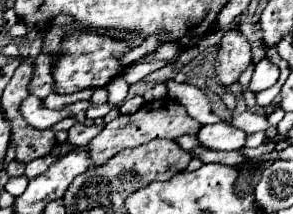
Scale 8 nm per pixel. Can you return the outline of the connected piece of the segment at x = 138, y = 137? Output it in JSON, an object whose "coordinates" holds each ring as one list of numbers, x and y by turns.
{"coordinates":[[157,100,157,102,147,102,141,110,137,110,135,114,129,116,119,116,113,122,109,122,95,138,93,142,89,142,89,154,95,162,95,166,105,164,111,156,115,156,119,150,125,148,135,148,141,144,147,144,155,138,169,138,169,140,177,140,183,134,195,134,201,128,201,124,197,120,193,120,185,106,179,104,177,100]]}

